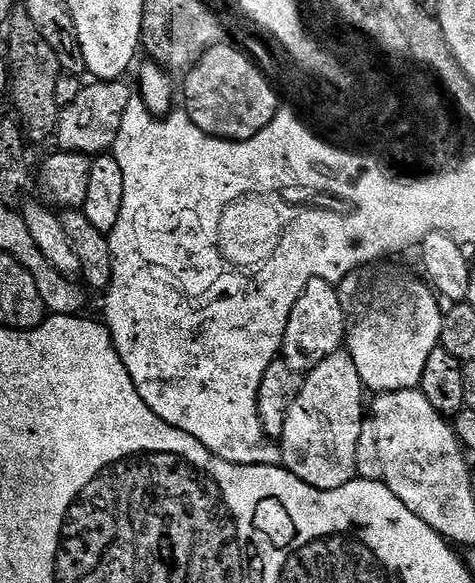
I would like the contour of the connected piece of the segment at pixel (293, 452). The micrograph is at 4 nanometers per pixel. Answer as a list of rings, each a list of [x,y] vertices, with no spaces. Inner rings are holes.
[[[340,351],[329,355],[329,359],[317,363],[317,367],[303,377],[301,391],[297,395],[293,407],[289,407],[285,431],[281,438],[282,468],[297,475],[297,479],[309,483],[309,487],[325,491],[345,487],[345,483],[356,480],[357,443],[361,439],[361,433],[365,430],[363,396],[365,396],[363,380],[361,375],[357,375],[357,363],[353,363],[350,353]]]

